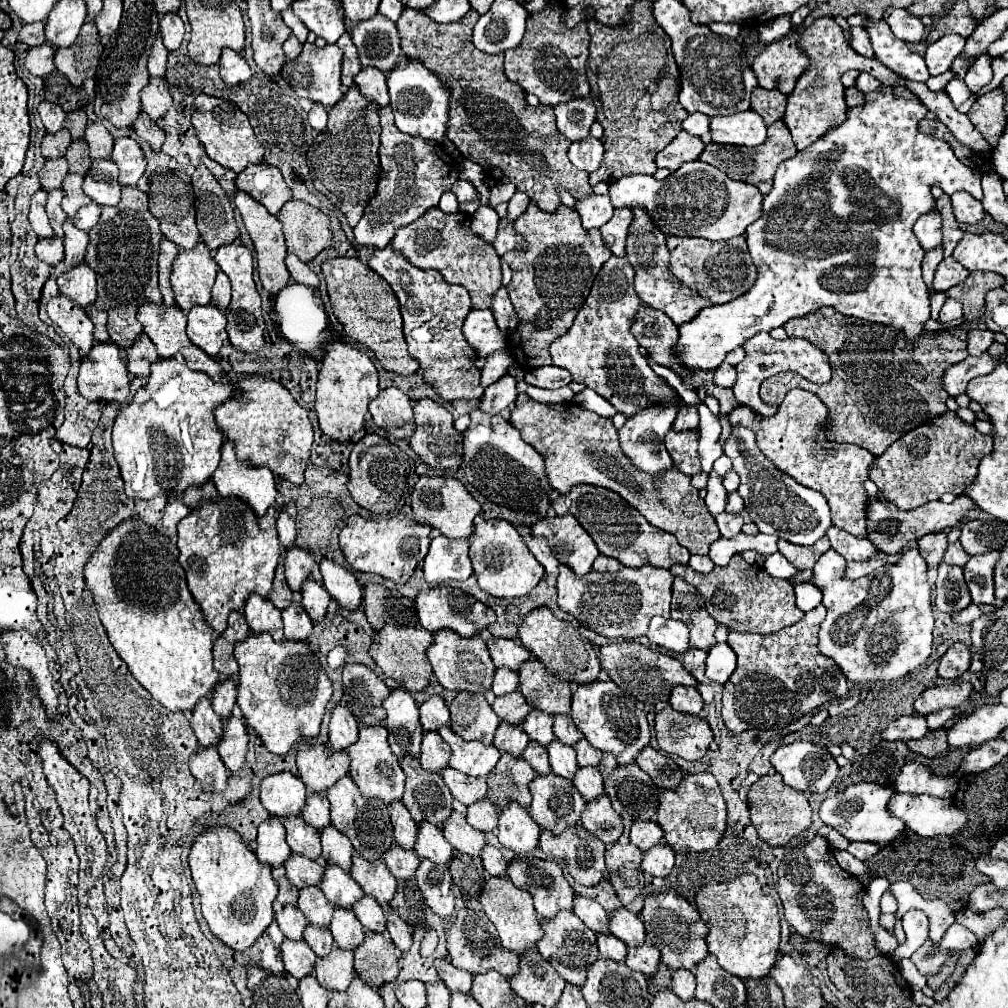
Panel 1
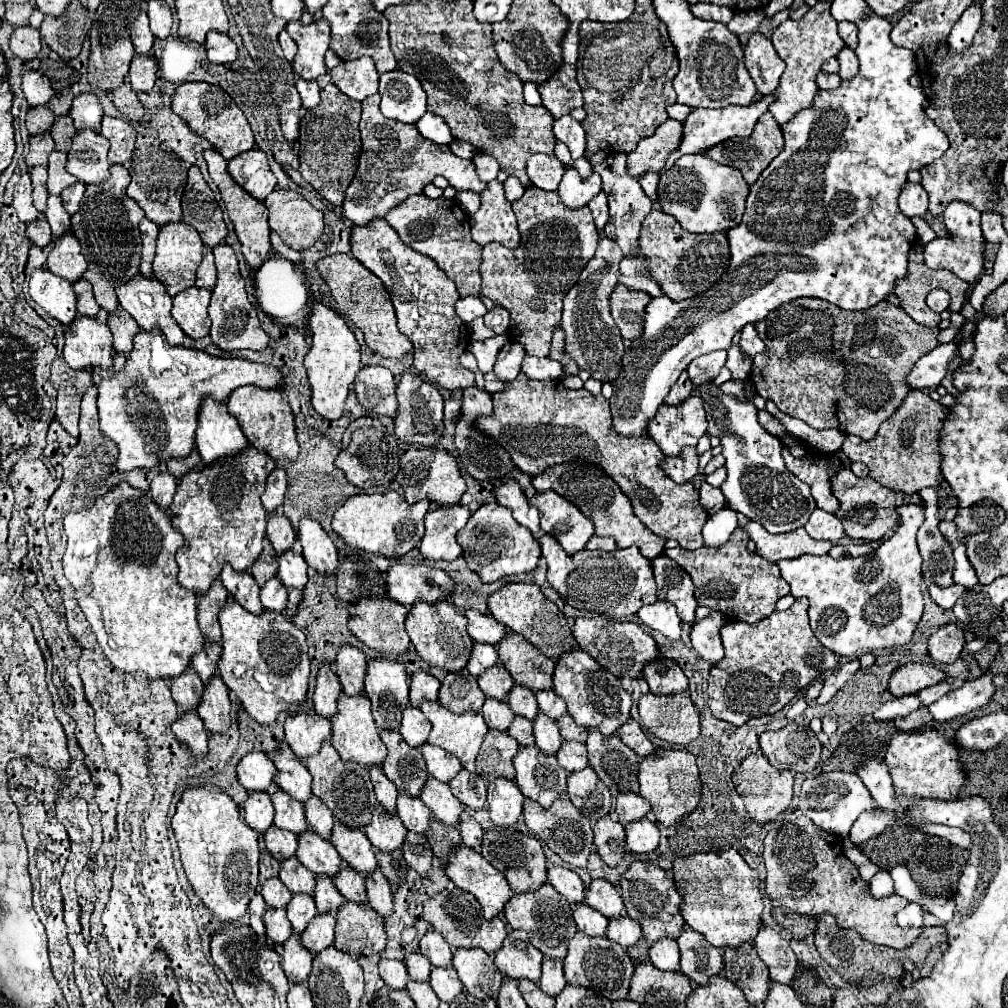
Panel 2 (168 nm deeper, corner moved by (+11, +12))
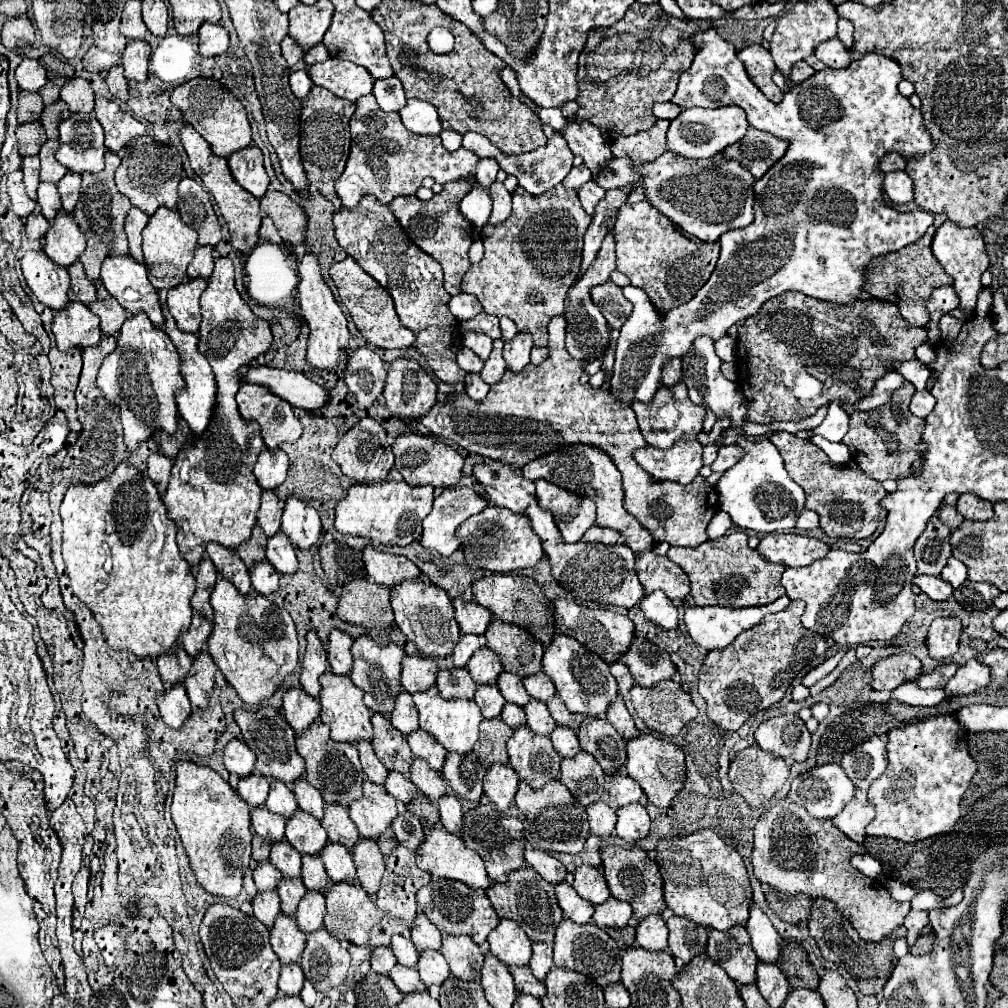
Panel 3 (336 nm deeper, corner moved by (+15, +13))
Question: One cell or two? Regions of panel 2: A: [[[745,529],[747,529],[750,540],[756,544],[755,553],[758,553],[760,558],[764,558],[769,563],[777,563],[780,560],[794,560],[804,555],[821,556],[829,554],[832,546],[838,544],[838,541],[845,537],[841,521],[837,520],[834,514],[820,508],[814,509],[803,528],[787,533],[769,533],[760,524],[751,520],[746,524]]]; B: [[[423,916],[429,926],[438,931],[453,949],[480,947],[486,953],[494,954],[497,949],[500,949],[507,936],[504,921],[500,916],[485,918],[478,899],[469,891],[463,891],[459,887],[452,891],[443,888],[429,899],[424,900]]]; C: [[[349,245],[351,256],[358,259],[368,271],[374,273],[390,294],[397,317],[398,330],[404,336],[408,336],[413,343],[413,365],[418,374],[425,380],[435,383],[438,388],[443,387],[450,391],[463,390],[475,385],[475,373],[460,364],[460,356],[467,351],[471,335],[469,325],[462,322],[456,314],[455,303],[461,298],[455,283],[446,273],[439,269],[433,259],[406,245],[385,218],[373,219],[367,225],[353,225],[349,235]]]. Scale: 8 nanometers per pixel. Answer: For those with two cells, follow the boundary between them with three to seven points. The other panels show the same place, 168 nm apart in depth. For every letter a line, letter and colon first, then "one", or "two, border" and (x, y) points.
A: two, border (803, 527), (814, 538), (826, 539), (833, 544)
B: one
C: one

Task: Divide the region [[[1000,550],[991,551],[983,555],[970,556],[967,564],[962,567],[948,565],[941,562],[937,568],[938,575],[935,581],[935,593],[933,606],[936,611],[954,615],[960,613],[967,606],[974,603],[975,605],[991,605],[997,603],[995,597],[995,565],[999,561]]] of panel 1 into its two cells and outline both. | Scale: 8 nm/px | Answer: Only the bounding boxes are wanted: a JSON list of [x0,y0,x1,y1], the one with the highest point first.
[[963,550,1000,605],[933,562,972,616]]

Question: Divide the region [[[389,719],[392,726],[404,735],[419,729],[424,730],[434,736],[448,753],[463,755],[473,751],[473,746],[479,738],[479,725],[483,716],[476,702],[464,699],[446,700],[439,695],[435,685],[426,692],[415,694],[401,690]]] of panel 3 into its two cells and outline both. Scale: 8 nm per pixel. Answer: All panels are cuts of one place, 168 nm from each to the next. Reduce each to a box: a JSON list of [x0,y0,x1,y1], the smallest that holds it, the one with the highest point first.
[[411,685,483,755],[389,690,420,735]]

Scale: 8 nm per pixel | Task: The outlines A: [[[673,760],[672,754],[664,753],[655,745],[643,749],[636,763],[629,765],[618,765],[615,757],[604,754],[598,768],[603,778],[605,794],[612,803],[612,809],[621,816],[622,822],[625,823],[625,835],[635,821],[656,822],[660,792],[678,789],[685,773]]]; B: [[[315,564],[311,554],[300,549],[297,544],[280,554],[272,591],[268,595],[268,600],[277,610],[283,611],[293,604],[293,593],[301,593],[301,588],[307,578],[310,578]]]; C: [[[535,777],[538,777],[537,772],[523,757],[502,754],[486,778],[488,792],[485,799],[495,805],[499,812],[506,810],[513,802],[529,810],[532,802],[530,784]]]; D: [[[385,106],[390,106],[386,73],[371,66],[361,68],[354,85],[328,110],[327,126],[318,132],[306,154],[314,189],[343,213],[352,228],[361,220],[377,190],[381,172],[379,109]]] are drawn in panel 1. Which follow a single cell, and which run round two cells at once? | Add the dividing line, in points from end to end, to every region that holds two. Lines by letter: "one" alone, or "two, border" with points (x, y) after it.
A: two, border (636, 763), (648, 777), (660, 791)
B: two, border (284, 552), (284, 577), (288, 587), (293, 592)
C: one
D: two, border (354, 85), (368, 99), (373, 100), (380, 106)

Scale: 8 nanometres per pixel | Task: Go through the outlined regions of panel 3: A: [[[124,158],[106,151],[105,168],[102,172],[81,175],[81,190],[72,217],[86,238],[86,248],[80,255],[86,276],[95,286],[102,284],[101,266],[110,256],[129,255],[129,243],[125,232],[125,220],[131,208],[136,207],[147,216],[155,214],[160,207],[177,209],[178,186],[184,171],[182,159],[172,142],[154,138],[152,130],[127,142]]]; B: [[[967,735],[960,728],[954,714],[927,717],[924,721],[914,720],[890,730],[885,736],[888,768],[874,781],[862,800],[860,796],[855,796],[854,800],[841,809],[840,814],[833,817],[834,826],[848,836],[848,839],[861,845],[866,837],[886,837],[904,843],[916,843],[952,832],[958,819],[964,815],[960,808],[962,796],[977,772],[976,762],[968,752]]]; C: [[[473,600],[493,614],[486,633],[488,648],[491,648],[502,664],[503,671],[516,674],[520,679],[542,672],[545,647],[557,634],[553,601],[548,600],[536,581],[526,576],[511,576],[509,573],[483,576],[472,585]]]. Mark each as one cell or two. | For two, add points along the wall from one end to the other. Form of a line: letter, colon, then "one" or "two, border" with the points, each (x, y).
A: two, border (121, 159), (119, 166), (114, 172), (114, 182), (117, 189), (129, 199), (133, 206)
B: two, border (865, 797), (874, 811), (872, 819), (864, 827), (867, 836)
C: two, border (493, 616), (495, 615), (507, 623), (513, 623), (529, 631), (544, 647)

